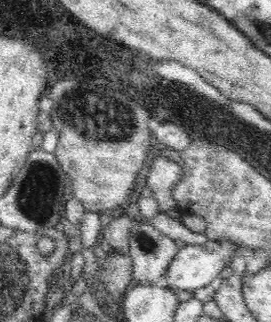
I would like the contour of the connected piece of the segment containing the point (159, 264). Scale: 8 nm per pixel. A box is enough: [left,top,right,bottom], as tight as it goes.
[129,220,180,284]

